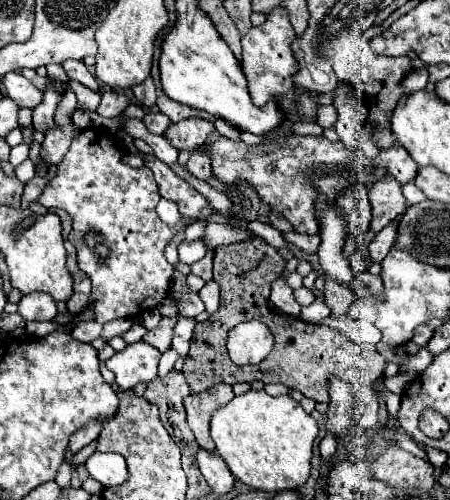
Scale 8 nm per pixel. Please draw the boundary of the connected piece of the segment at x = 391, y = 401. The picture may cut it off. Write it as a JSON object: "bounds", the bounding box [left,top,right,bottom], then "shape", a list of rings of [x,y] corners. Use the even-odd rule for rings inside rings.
{"bounds":[377,386,401,418],"shape":[[[384,386],[377,389],[377,394],[385,401],[389,415],[396,418],[400,408],[401,396],[388,391]]]}

